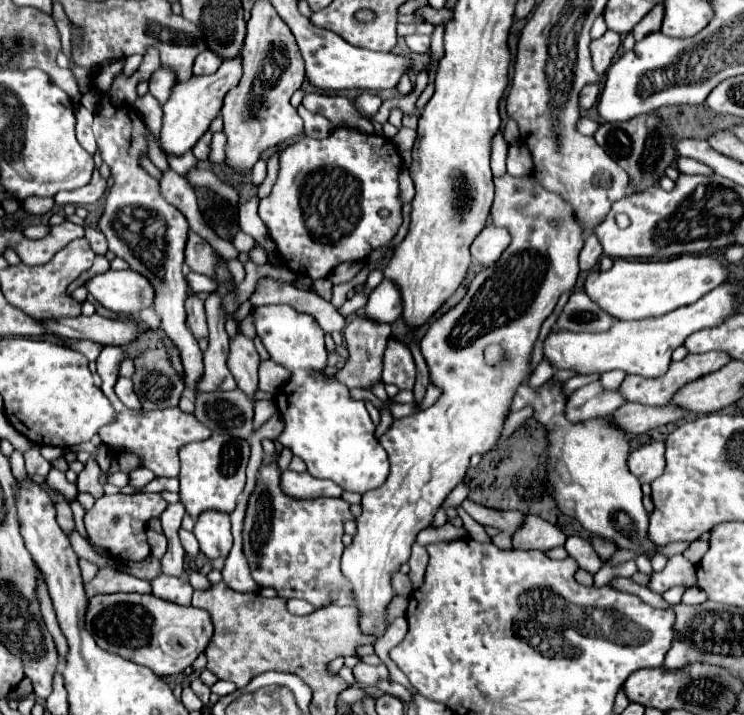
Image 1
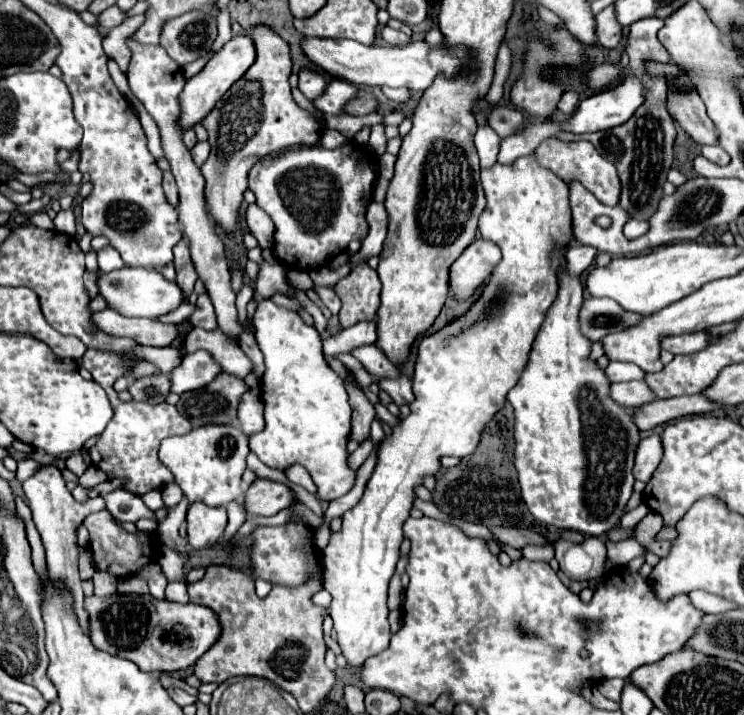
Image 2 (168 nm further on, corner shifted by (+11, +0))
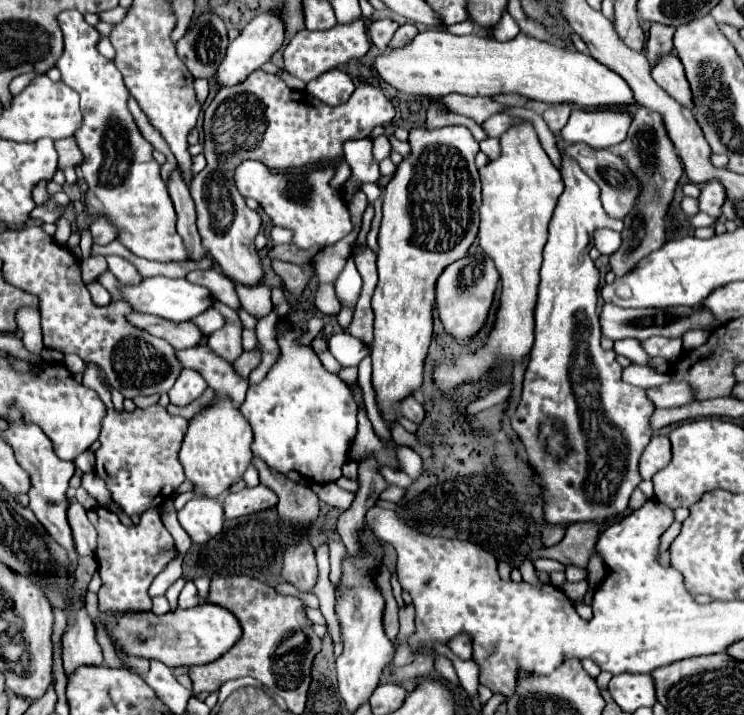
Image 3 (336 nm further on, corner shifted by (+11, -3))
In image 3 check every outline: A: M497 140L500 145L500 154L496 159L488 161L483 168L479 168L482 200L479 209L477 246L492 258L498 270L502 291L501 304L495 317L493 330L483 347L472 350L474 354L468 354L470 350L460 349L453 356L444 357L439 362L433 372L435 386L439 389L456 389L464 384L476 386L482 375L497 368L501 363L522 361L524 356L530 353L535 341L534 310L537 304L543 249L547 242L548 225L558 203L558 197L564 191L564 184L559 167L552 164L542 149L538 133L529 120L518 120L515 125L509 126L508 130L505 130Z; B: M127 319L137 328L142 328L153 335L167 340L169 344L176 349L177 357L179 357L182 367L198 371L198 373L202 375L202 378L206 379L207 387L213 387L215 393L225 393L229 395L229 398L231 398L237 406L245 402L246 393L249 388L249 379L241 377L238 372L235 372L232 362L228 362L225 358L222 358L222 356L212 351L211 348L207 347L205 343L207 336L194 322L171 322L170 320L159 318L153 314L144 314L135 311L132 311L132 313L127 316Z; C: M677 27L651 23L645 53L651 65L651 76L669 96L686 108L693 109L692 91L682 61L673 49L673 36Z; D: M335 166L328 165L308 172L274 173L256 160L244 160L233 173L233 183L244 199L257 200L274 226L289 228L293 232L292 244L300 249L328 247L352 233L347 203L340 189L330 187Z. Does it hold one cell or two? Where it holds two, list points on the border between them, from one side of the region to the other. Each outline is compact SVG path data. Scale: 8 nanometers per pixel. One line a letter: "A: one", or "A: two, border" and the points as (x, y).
A: one
B: two, border (204, 341), (190, 347), (177, 351)
C: two, border (673, 50), (660, 55), (655, 60), (653, 67)
D: one

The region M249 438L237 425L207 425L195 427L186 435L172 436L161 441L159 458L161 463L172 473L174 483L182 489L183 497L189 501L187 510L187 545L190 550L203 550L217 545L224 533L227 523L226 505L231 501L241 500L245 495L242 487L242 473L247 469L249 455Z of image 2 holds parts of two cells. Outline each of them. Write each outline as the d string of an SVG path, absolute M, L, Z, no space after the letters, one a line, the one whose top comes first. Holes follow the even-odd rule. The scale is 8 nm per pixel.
M207 425L195 427L186 435L172 436L161 441L159 458L161 463L172 473L174 483L182 489L183 497L189 504L201 502L212 508L226 506L231 501L241 500L245 495L242 487L242 473L247 469L249 455L249 438L241 432L237 425Z
M201 502L189 504L187 510L187 545L203 550L217 545L226 528L226 507L212 508Z

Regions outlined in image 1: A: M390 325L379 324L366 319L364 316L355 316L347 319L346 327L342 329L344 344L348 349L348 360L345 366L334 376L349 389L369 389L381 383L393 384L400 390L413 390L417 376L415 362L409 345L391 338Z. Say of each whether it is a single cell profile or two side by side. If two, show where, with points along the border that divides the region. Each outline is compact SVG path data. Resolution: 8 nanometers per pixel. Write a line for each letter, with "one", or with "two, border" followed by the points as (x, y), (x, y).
A: two, border (390, 337), (383, 352), (382, 379)

